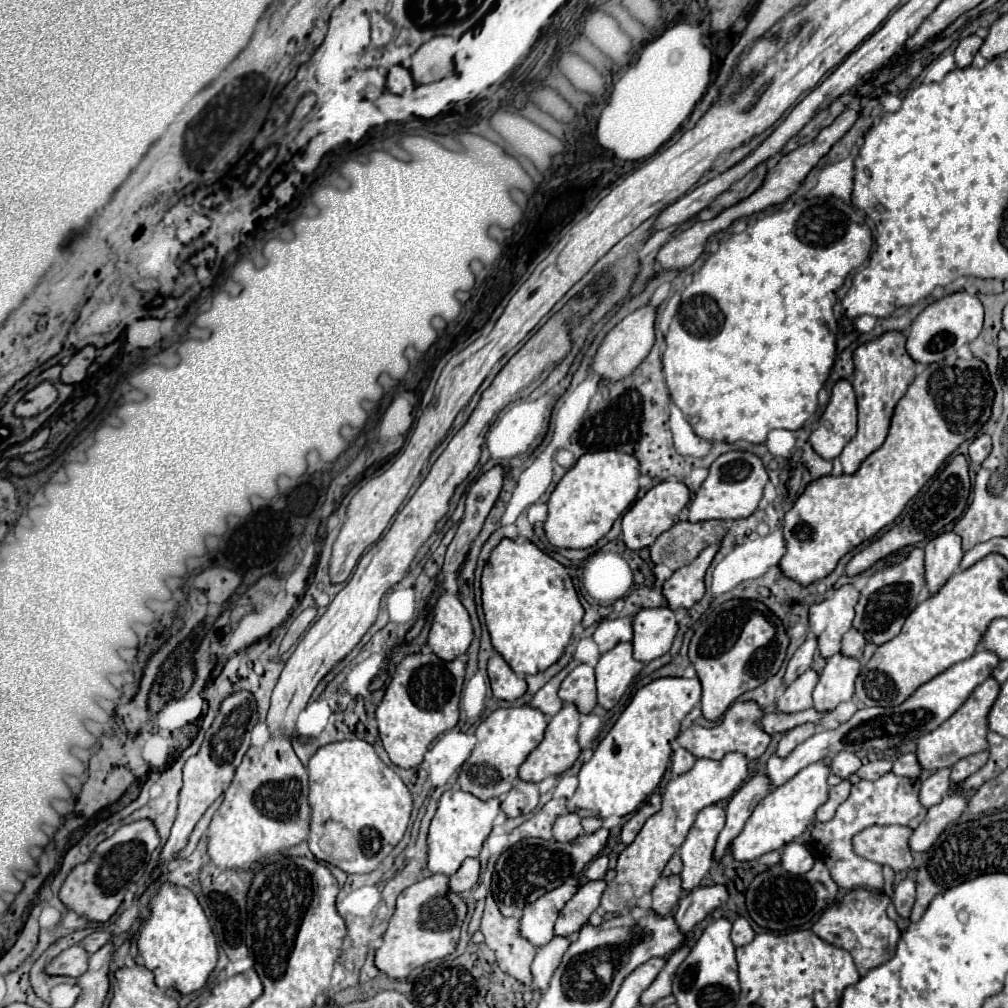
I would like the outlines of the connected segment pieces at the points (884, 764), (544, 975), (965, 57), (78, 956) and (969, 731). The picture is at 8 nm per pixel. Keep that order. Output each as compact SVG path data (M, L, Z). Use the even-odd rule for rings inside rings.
M876 760L876 762L866 762L856 774L864 780L878 780L880 776L884 776L886 772L892 770L892 762L890 760Z
M552 938L546 946L542 946L532 962L532 982L538 990L546 990L550 984L550 978L558 964L562 962L562 956L566 948L570 946L568 938Z
M976 34L964 38L964 40L958 44L956 52L954 52L954 56L956 56L956 66L958 66L958 68L970 66L970 64L972 64L972 58L974 58L974 54L978 52L980 46L982 46L982 38L978 38Z
M74 944L68 950L64 950L60 956L56 956L48 966L48 974L58 974L58 976L72 976L78 978L86 972L88 968L88 958L90 954L84 950L82 944Z
M994 678L984 680L984 682L970 694L970 698L968 698L942 726L938 726L936 730L932 730L932 732L928 732L926 736L922 736L922 738L918 740L918 752L916 752L920 766L922 766L924 770L950 768L950 766L954 766L960 758L966 758L966 756L970 756L970 754L988 750L988 740L986 740L986 734L988 734L988 712L990 712L990 708L992 708L994 702L996 702L998 692L1000 692L998 680L994 680Z

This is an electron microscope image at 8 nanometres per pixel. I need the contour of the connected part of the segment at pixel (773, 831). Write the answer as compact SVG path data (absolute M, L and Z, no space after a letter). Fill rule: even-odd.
M818 760L800 770L792 780L788 780L780 788L772 790L764 800L758 802L744 830L732 842L732 856L736 860L756 860L772 850L784 848L794 838L802 836L802 832L814 823L816 808L828 800L828 776L830 768L822 760Z

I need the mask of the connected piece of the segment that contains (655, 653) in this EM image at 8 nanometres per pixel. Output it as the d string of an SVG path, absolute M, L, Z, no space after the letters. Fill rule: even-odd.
M668 606L640 610L634 618L634 658L652 662L664 656L678 632L678 622Z

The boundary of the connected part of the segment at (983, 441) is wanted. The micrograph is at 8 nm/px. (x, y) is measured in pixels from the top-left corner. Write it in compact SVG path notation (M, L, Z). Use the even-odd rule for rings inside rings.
M982 434L982 436L974 438L972 444L970 444L970 462L974 466L980 466L988 458L990 448L992 448L992 440L990 440L988 434Z

